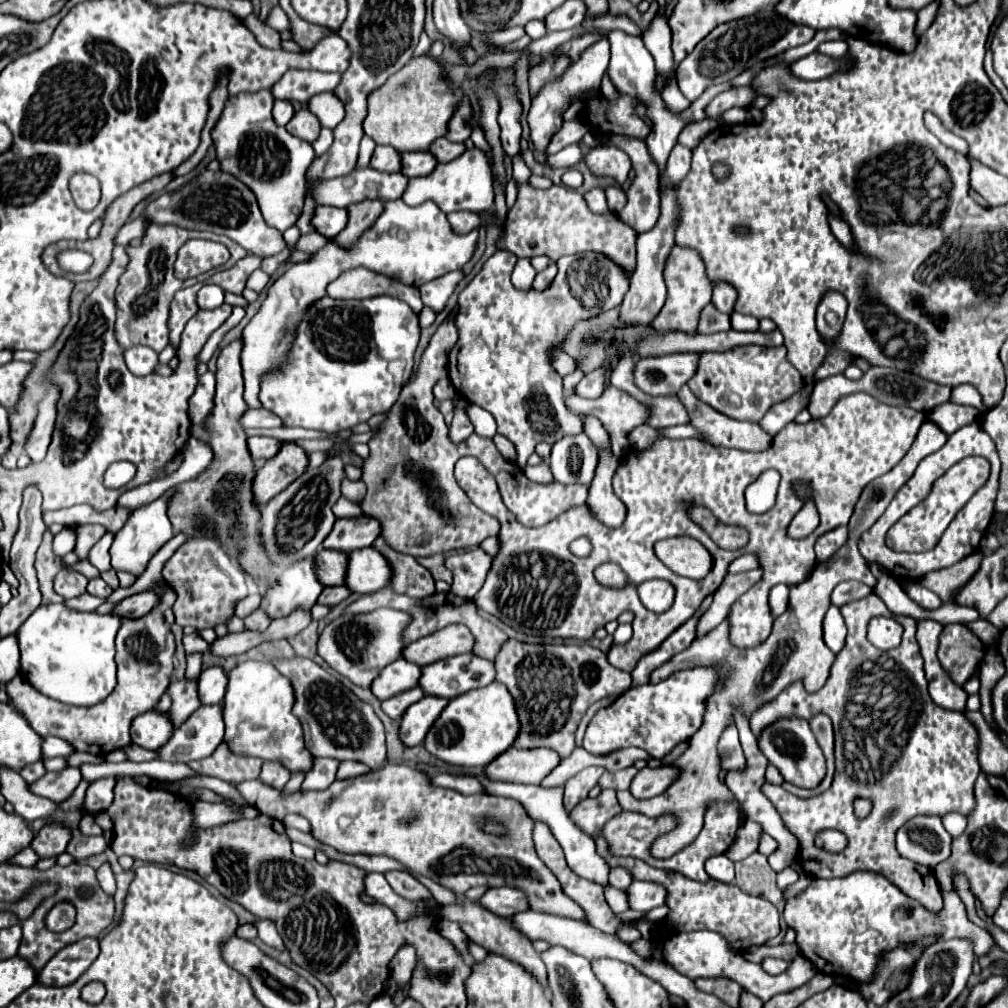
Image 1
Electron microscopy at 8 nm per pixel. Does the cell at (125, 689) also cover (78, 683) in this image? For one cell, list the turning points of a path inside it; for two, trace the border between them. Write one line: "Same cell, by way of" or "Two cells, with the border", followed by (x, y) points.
Two cells, with the border (40, 692), (45, 697), (53, 698), (53, 701), (74, 706), (88, 707), (98, 702), (103, 702), (112, 693), (117, 684), (115, 648)

